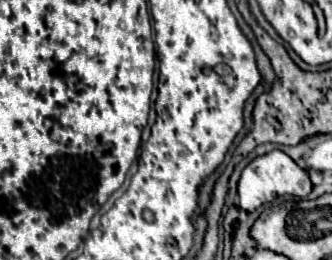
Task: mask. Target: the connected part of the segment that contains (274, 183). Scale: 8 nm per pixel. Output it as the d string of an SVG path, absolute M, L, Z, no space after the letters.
M272 150L264 156L256 156L244 170L238 180L238 198L240 198L240 208L246 212L254 212L258 206L264 202L272 202L276 196L282 194L296 194L300 198L308 196L312 192L312 184L308 178L308 172L302 170L288 154L282 150Z

